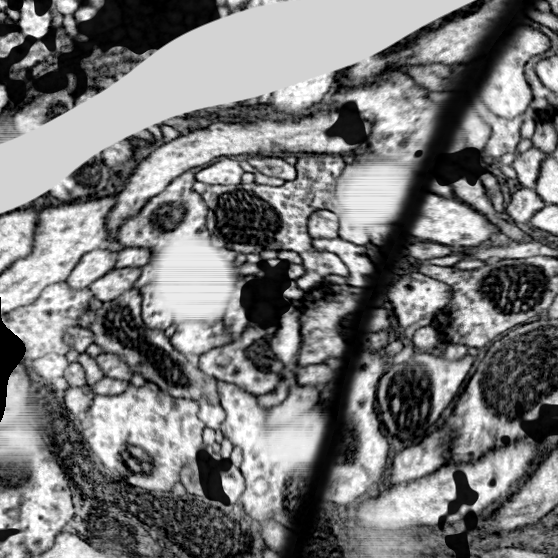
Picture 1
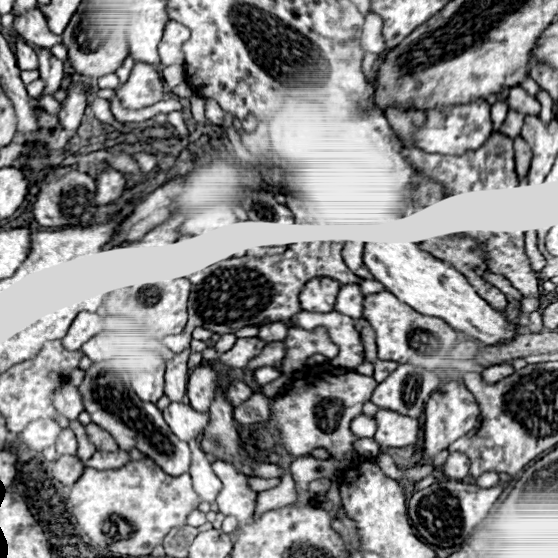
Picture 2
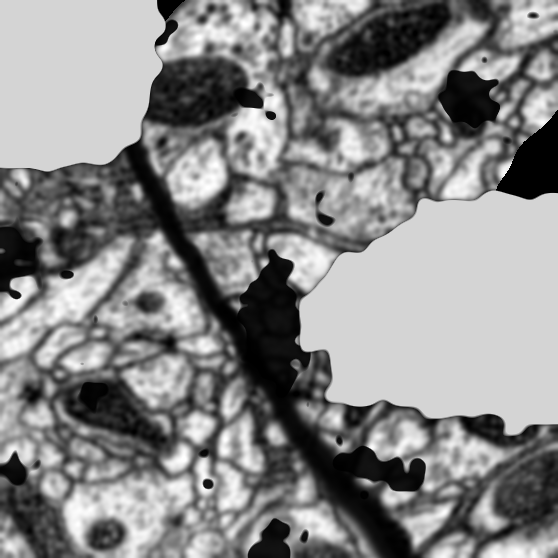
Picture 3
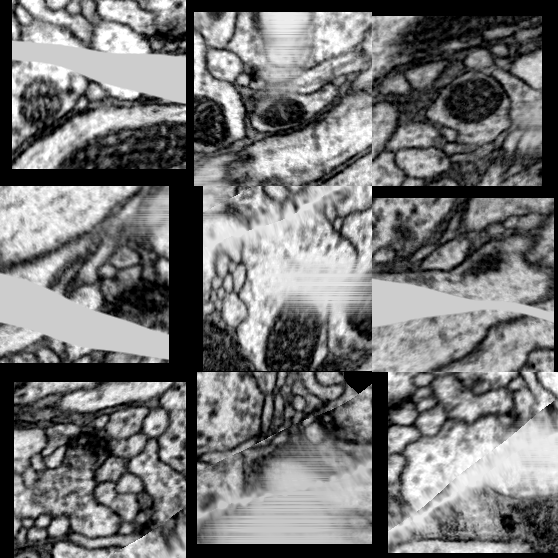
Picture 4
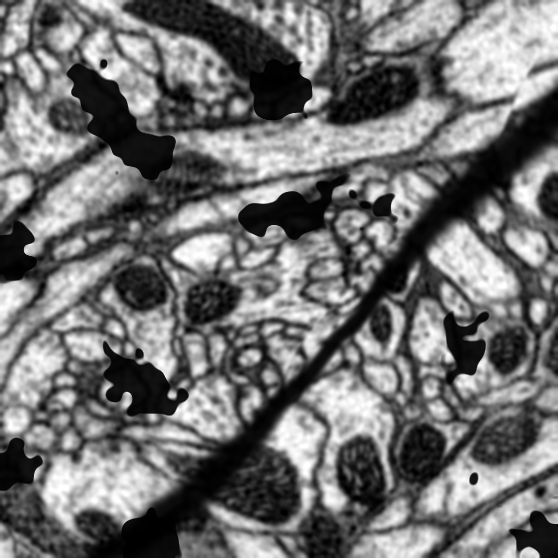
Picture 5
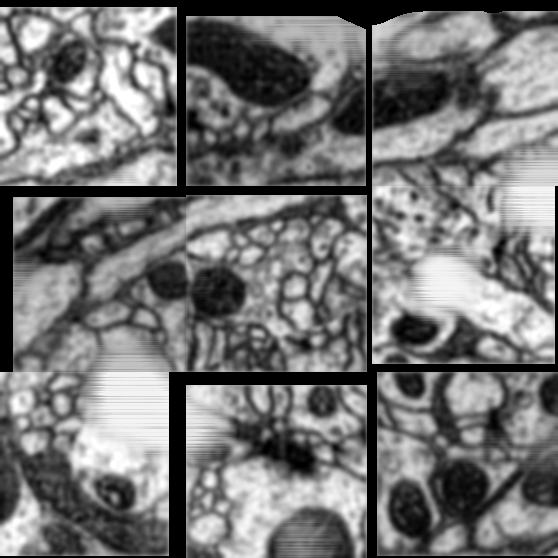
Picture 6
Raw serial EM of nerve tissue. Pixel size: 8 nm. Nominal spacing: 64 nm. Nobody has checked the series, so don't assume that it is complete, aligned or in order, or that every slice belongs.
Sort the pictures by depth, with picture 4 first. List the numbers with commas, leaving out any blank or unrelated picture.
4, 5, 6, 1, 2, 3

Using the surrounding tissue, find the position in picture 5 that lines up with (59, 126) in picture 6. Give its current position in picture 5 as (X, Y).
(39, 99)

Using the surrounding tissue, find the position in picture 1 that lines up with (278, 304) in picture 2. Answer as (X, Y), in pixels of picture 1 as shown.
(287, 232)

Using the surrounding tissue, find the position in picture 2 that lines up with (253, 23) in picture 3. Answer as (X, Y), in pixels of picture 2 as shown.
(336, 17)

